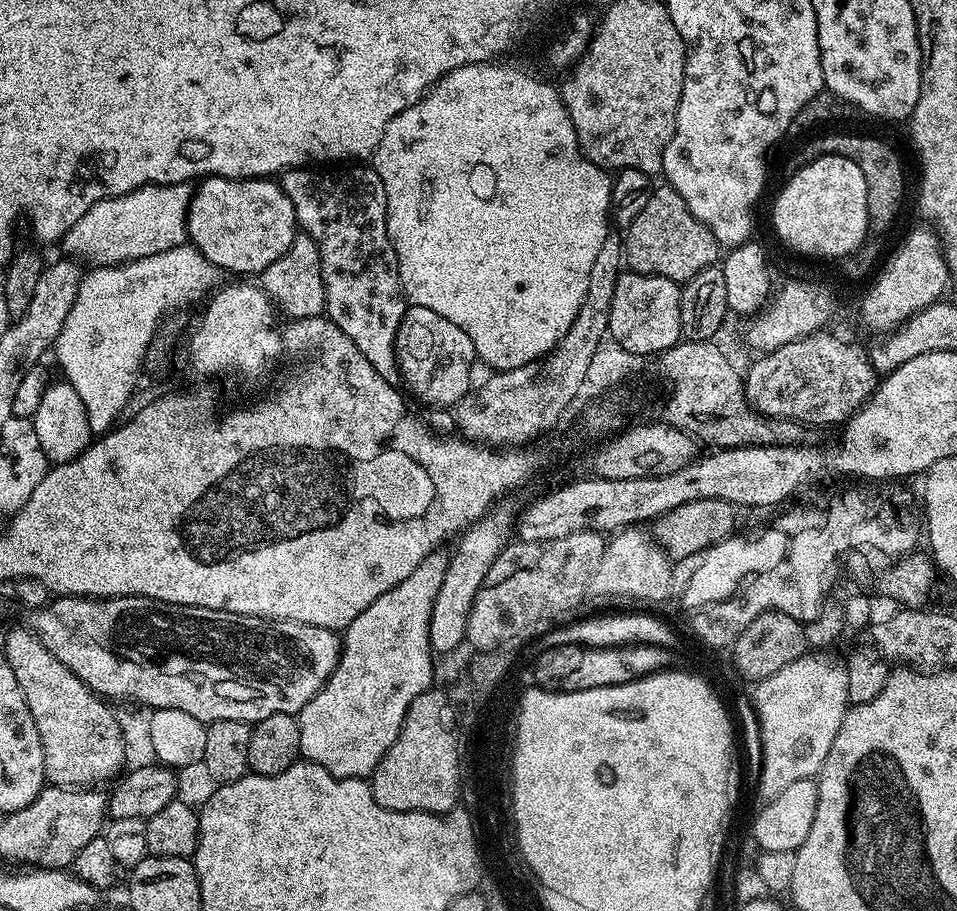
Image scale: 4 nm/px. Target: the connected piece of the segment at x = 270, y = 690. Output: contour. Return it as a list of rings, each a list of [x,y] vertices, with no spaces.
[[[57,595],[49,599],[44,607],[36,613],[37,616],[30,621],[40,641],[76,676],[79,676],[93,692],[101,697],[133,696],[144,704],[149,704],[149,709],[173,708],[174,710],[186,710],[186,714],[194,714],[194,718],[211,722],[214,720],[242,720],[255,722],[262,718],[270,718],[270,714],[282,714],[290,712],[300,713],[318,694],[318,690],[330,678],[330,674],[336,669],[336,663],[340,660],[342,640],[333,629],[310,626],[293,620],[266,620],[262,616],[239,616],[226,610],[210,610],[202,606],[186,606],[185,604],[171,604],[162,600],[155,600],[149,596],[64,596]]]

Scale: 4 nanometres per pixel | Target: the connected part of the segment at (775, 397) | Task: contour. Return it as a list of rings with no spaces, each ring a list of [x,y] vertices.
[[[821,330],[813,336],[803,336],[800,340],[778,346],[773,352],[757,355],[743,377],[744,395],[749,404],[765,416],[799,420],[805,426],[839,425],[847,421],[871,398],[878,383],[878,373],[865,349],[863,352],[830,333]]]

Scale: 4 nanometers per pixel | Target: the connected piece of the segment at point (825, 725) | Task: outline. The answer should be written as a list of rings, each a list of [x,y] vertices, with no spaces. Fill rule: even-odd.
[[[805,654],[782,666],[774,674],[755,685],[756,698],[754,707],[757,722],[760,724],[761,762],[758,778],[760,778],[761,801],[772,800],[790,786],[790,782],[798,782],[820,775],[820,767],[826,762],[826,754],[830,754],[830,746],[834,746],[834,738],[849,710],[848,703],[848,670],[843,663],[835,664],[824,656]]]

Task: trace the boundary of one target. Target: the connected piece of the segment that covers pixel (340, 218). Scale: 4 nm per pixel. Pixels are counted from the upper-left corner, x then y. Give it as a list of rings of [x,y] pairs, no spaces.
[[[344,166],[341,172],[324,172],[328,170],[317,170],[315,167],[289,168],[287,172],[279,177],[278,183],[284,193],[292,199],[292,205],[296,211],[297,225],[308,235],[314,238],[314,242],[320,251],[322,258],[322,276],[324,278],[324,289],[326,290],[326,315],[333,320],[338,327],[354,342],[354,346],[382,374],[382,378],[396,382],[401,379],[400,365],[397,363],[396,355],[396,331],[399,329],[406,309],[406,297],[400,286],[400,263],[396,257],[396,251],[392,248],[392,240],[388,237],[388,203],[386,202],[386,186],[382,186],[382,178],[378,178],[375,168],[371,166]]]

